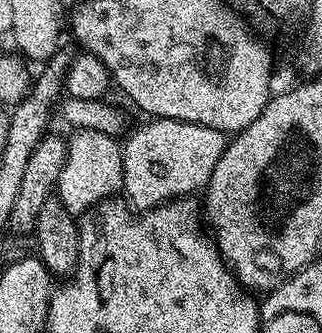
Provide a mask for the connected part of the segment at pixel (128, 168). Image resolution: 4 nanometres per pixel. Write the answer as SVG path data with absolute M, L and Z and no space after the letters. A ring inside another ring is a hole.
M159 117L147 120L147 125L142 125L130 138L125 138L122 145L122 162L124 163L124 175L122 176L121 192L135 205L135 210L145 211L154 209L158 205L165 205L168 201L176 201L180 197L189 197L205 190L210 182L212 171L224 155L228 144L227 134L219 129L204 127L200 123L191 121L177 121L171 117Z

